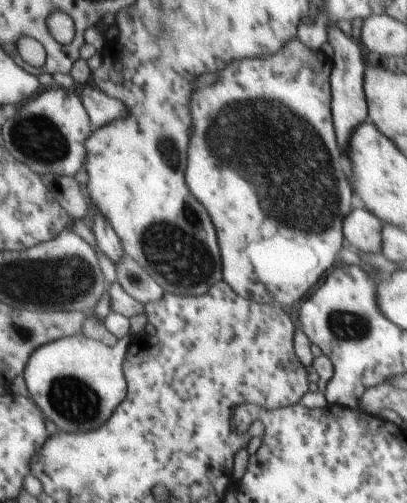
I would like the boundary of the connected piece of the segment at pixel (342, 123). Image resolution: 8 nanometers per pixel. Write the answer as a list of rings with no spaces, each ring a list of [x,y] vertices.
[[[334,23],[327,26],[327,42],[330,48],[333,48],[330,74],[331,119],[338,145],[346,155],[350,133],[355,131],[357,124],[367,118],[366,96],[363,94],[363,70],[366,65],[362,63],[362,54],[356,45],[356,40],[345,36]]]

